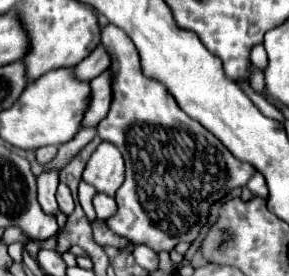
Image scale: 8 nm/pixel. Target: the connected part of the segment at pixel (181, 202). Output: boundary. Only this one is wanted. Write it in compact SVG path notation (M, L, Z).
M113 24L101 28L101 46L111 58L111 66L107 68L111 80L111 108L109 114L97 124L97 136L119 148L127 168L125 182L115 196L119 210L107 220L107 224L115 234L131 240L133 244L145 244L157 254L163 250L169 252L177 242L193 242L199 234L199 228L207 220L209 206L221 200L233 188L245 186L255 168L237 160L209 130L189 118L177 106L175 98L171 98L171 94L163 88L163 84L143 76L139 54L123 30L115 28Z

